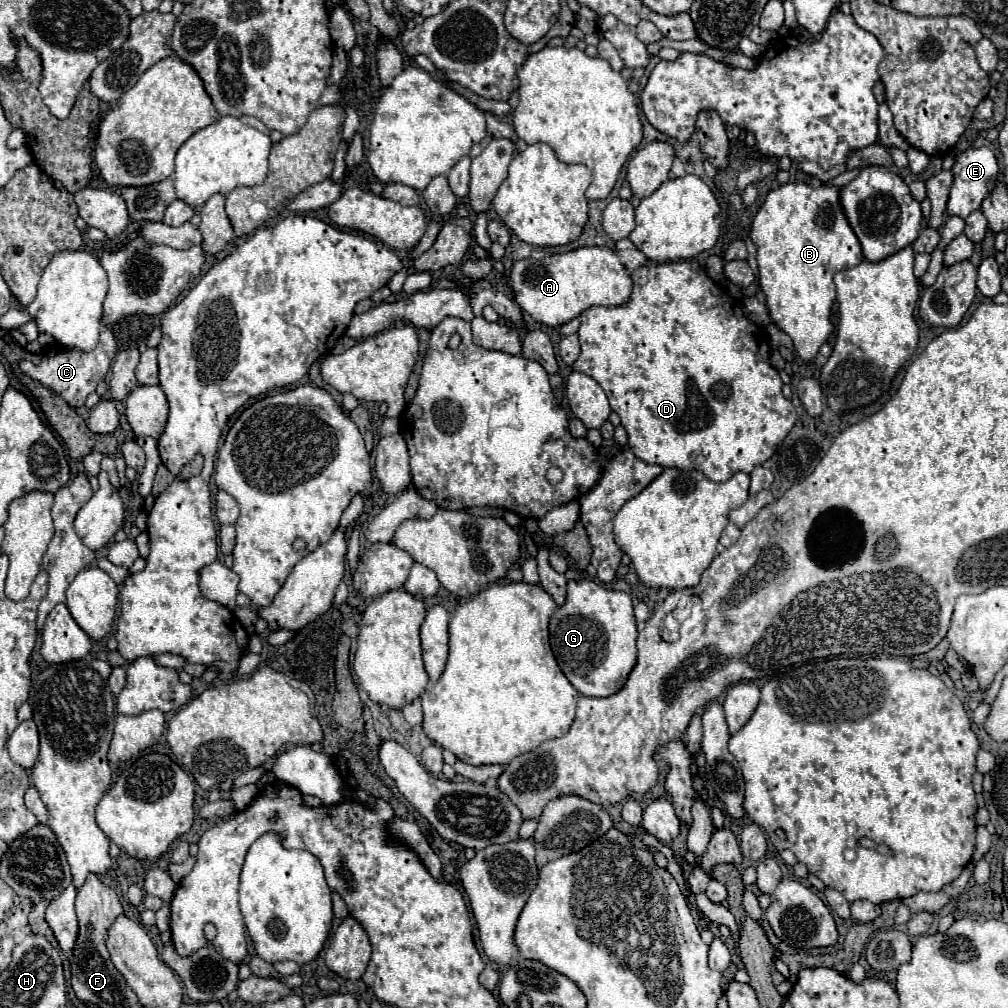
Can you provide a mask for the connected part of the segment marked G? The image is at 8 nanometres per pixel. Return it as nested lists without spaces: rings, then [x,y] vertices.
[[[590,579],[570,581],[566,603],[550,619],[554,657],[568,681],[588,697],[610,697],[624,687],[638,657],[636,635],[630,595],[606,589],[602,583]]]

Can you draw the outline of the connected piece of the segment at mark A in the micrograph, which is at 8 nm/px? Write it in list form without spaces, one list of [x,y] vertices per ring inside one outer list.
[[[580,247],[544,259],[516,261],[510,269],[508,283],[520,309],[534,321],[548,327],[560,327],[594,305],[612,307],[626,303],[632,293],[632,279],[628,271],[620,263],[618,255],[608,247]]]

